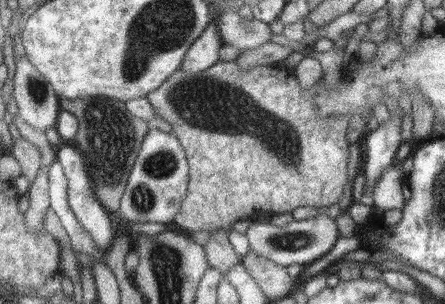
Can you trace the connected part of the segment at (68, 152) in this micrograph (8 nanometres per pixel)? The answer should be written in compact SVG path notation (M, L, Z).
M66 145L66 147L61 147L58 150L56 159L62 164L67 179L68 201L72 211L78 218L80 225L88 233L91 233L96 245L105 251L111 245L115 231L112 230L112 221L110 220L110 214L108 214L109 211L102 205L102 202L96 195L95 183L90 177L84 154L82 151Z

